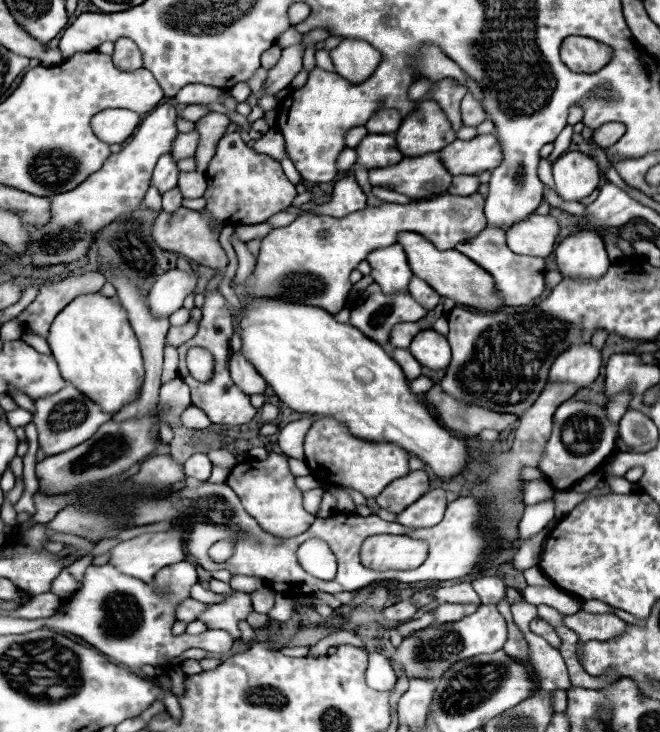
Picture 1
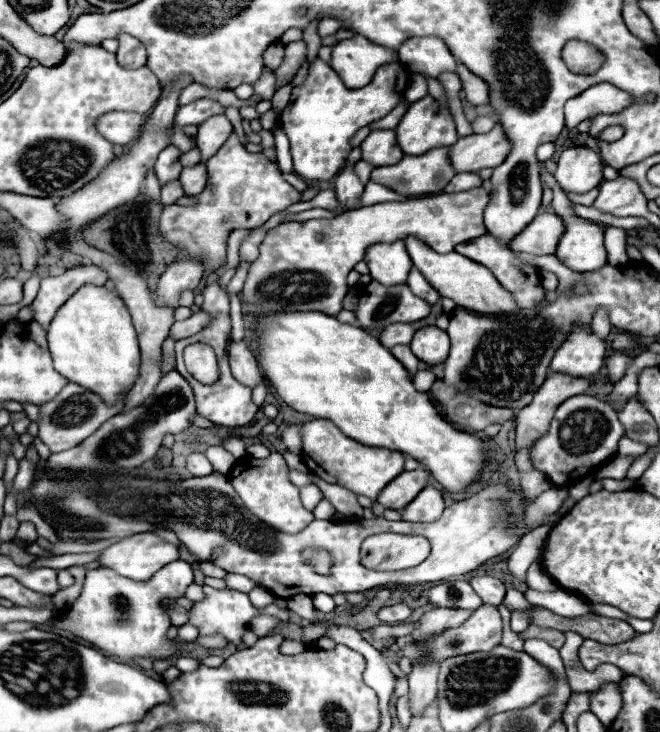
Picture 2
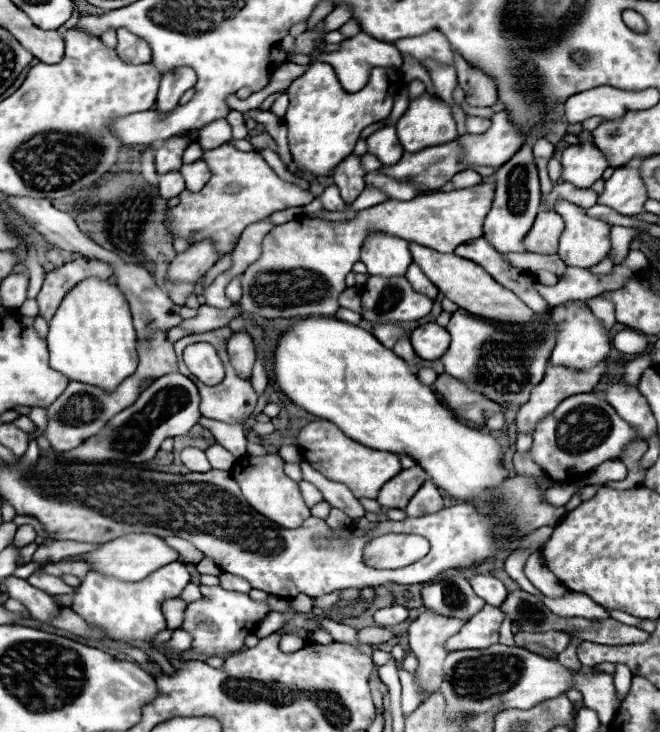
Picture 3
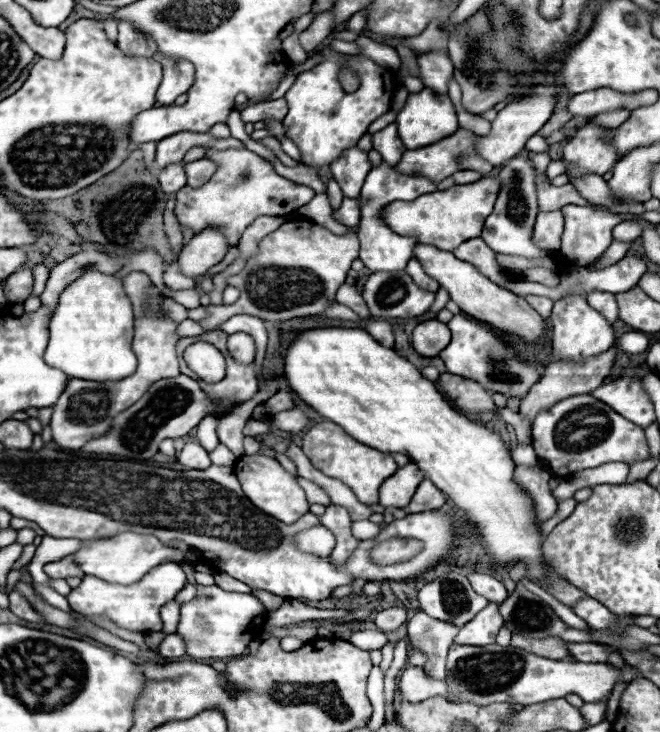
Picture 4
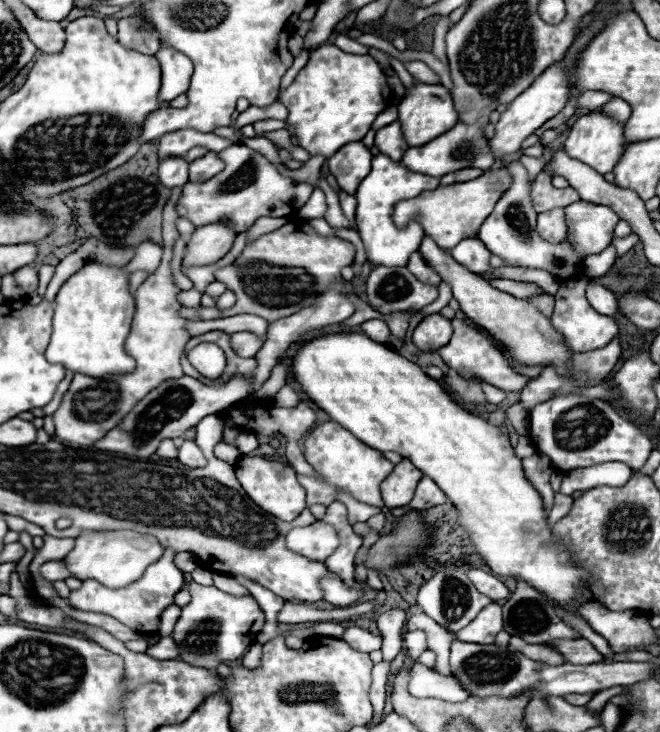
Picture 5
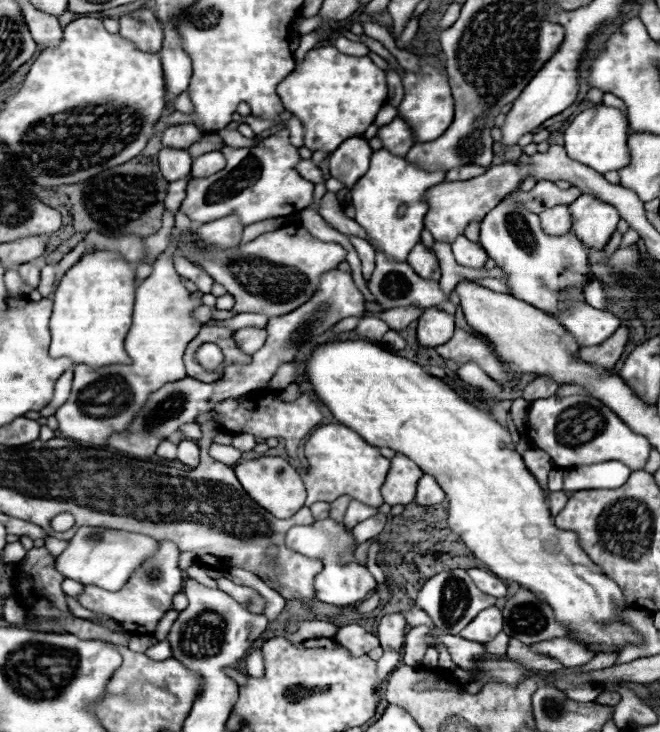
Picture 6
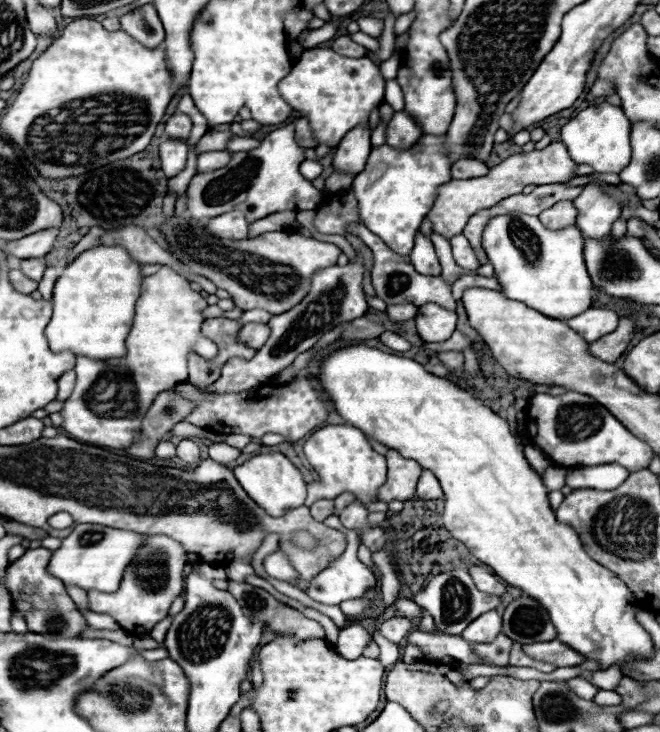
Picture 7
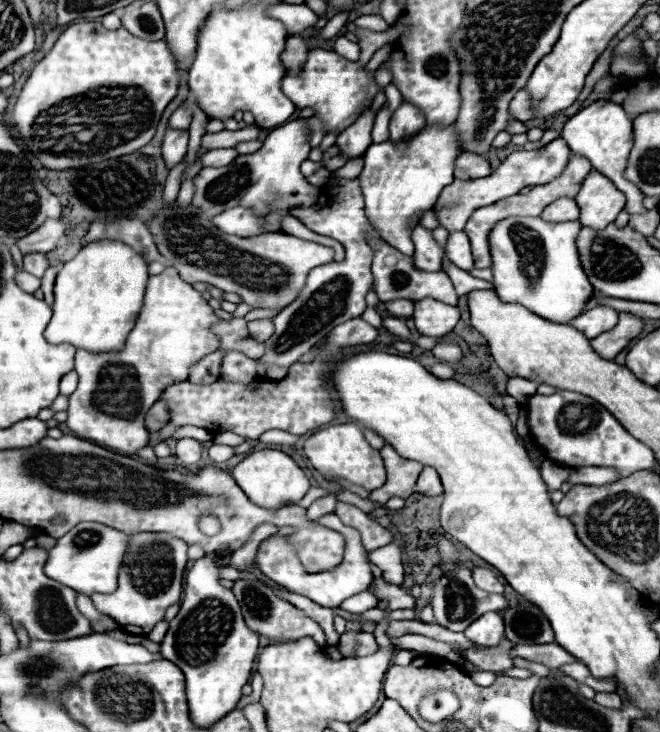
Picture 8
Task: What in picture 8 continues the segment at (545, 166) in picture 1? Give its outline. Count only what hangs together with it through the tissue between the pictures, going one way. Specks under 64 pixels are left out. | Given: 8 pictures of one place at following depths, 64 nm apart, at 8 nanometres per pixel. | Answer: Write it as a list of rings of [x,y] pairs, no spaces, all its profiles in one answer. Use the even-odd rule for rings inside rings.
[[[592,170],[582,182],[576,202],[580,208],[580,224],[592,230],[604,230],[604,226],[616,220],[626,198],[604,174]]]

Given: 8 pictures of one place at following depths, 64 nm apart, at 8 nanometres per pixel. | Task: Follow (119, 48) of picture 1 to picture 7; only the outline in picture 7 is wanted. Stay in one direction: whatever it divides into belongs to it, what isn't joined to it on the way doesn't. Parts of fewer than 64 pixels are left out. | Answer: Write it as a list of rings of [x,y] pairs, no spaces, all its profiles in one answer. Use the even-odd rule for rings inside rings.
[[[144,4],[120,18],[122,30],[136,38],[146,48],[156,48],[164,42],[164,28],[152,4]]]

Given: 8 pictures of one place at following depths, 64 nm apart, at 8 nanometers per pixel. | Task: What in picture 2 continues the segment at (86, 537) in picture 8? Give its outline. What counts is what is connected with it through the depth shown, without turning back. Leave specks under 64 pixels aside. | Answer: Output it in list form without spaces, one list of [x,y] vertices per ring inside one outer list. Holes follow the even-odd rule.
[[[148,532],[148,534],[134,534],[128,536],[100,554],[100,562],[106,568],[116,570],[120,576],[134,578],[144,582],[156,574],[168,562],[176,562],[180,558],[180,550],[166,542],[164,538]]]

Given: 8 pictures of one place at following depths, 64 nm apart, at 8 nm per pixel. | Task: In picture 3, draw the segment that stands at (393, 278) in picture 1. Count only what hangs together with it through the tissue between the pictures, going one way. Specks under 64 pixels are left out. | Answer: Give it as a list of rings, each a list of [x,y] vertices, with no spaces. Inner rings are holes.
[[[372,234],[364,240],[362,262],[368,268],[368,274],[394,278],[404,276],[412,264],[412,256],[404,238],[394,238],[388,234]]]

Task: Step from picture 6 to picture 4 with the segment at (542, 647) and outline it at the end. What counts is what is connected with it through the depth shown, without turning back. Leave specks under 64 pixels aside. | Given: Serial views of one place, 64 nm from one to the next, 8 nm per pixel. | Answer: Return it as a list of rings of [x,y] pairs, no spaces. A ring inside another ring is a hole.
[[[568,642],[568,650],[570,654],[576,658],[576,662],[608,662],[608,650],[600,644],[592,644],[592,642],[580,642],[580,644],[570,644]]]

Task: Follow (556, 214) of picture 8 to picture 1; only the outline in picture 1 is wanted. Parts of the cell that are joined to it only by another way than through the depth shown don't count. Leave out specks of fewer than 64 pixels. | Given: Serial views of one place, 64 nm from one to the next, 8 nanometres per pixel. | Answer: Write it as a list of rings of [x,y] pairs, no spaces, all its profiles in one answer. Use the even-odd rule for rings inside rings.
[[[530,216],[506,230],[506,244],[516,254],[546,258],[554,250],[558,222],[552,216]]]

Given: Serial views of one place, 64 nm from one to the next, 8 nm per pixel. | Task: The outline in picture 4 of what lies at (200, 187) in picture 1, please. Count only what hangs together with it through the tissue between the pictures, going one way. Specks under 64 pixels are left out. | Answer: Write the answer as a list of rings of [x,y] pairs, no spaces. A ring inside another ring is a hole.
[[[208,158],[190,162],[184,166],[186,178],[188,178],[188,186],[192,188],[200,188],[204,182],[208,182],[208,178],[212,178],[212,174],[216,172],[216,164]]]

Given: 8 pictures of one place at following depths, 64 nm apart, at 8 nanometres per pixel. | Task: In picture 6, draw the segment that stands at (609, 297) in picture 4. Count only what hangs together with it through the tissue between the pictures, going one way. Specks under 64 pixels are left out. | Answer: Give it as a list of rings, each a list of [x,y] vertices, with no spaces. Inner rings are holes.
[[[590,280],[588,286],[584,286],[584,296],[586,302],[598,310],[606,310],[608,308],[608,298],[604,292],[604,286],[598,280]]]

